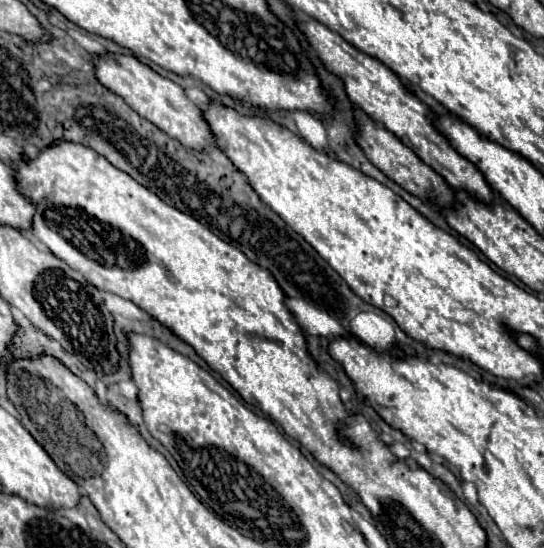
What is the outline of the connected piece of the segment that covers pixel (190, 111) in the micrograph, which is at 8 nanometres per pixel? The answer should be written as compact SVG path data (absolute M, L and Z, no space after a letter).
M105 53L95 57L95 77L97 81L117 93L119 97L125 99L125 103L137 111L141 117L157 125L161 131L165 131L169 137L179 139L183 145L193 147L193 149L203 149L203 147L215 147L213 137L209 133L209 127L205 119L201 117L201 109L187 99L185 91L175 85L171 79L161 77L155 73L149 65L137 61L133 55L115 55L115 53Z

